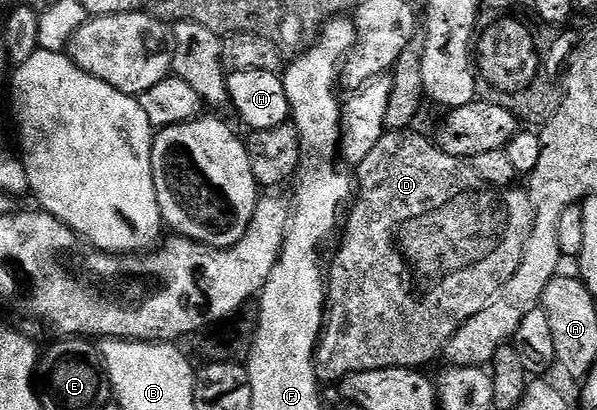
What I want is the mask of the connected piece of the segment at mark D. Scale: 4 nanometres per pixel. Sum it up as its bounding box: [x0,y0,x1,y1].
[316,129,534,383]

